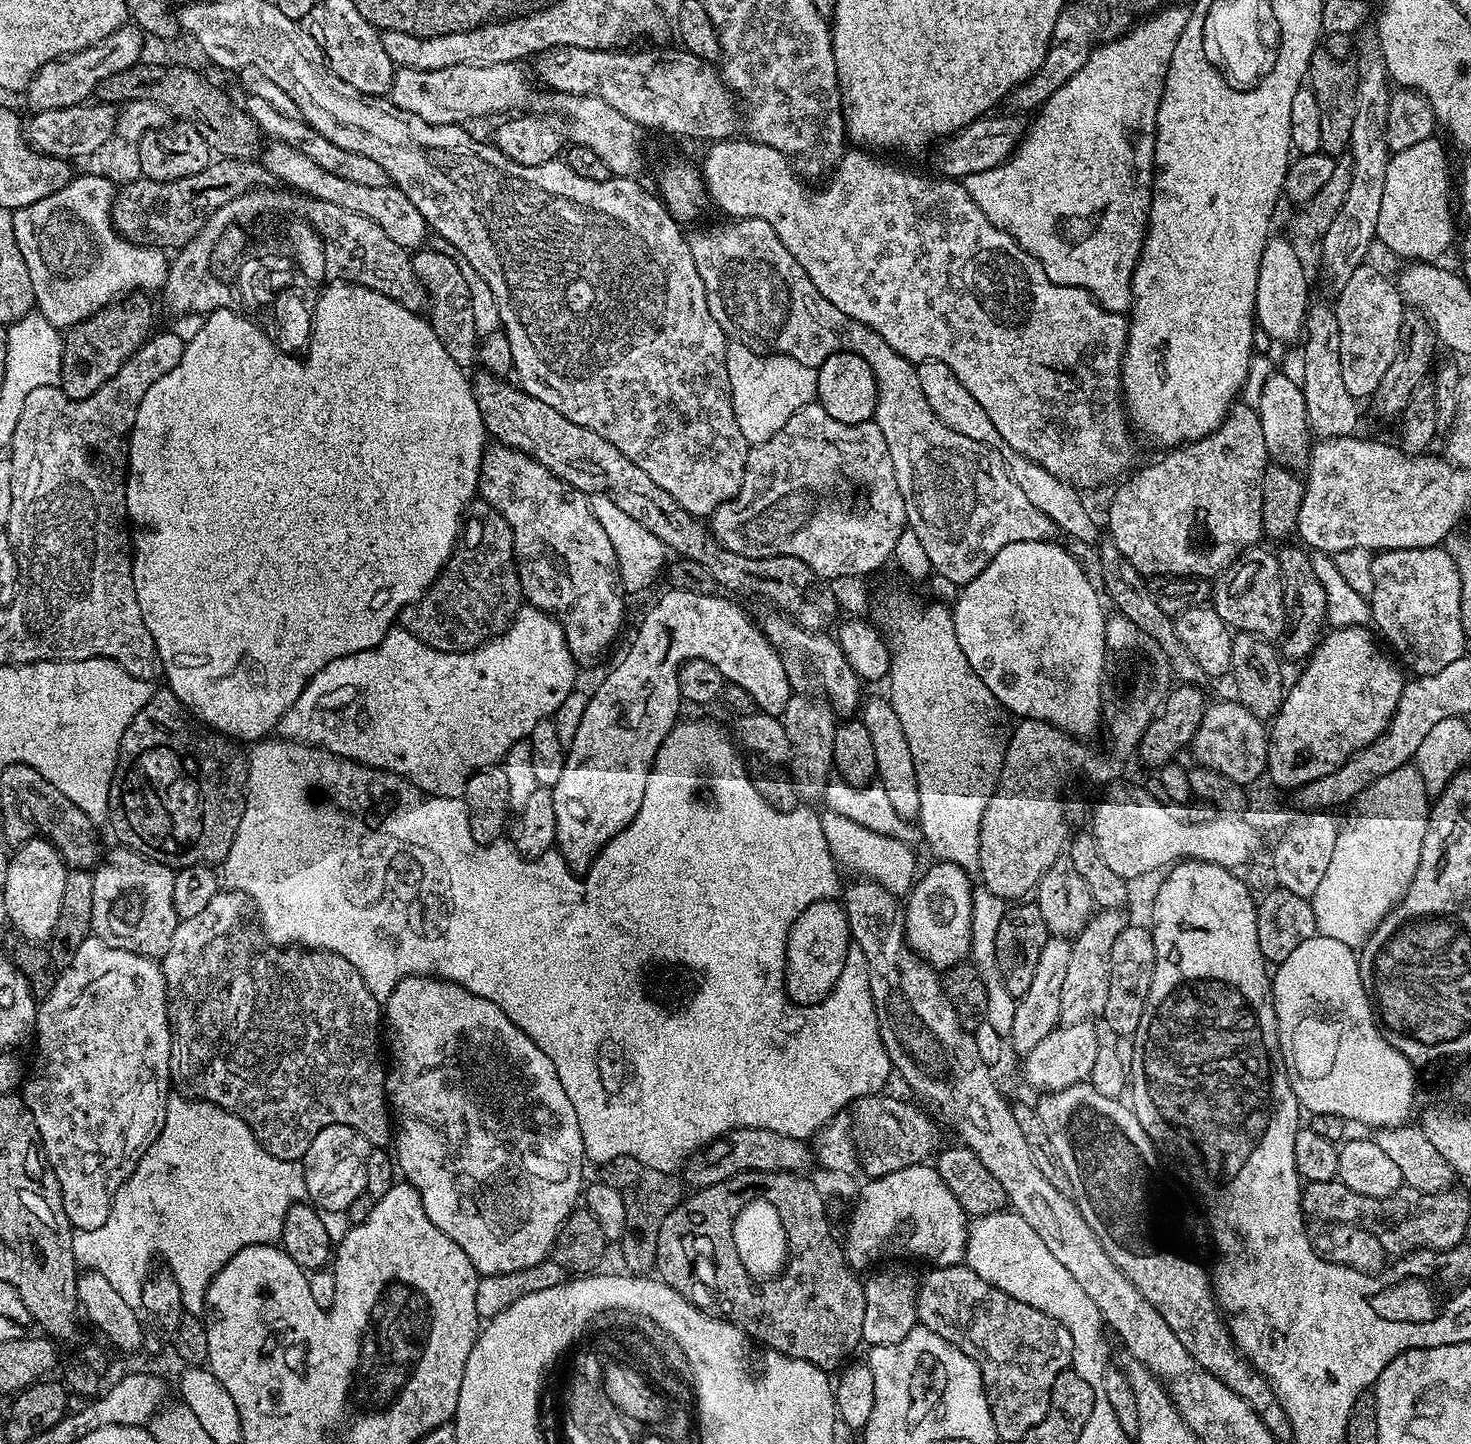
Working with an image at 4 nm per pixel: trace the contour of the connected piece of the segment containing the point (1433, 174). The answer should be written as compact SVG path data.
M1433 138L1417 142L1415 146L1410 146L1410 150L1402 150L1401 152L1393 152L1389 155L1388 165L1386 166L1386 187L1382 189L1382 210L1378 210L1378 226L1376 227L1376 240L1384 243L1390 251L1396 256L1405 256L1408 262L1432 262L1440 256L1448 247L1453 247L1454 236L1452 240L1452 204L1454 208L1454 180L1452 184L1452 176L1448 173L1448 156L1444 153L1444 148L1438 142L1439 139Z

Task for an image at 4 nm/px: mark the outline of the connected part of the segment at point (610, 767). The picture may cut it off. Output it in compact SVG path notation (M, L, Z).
M677 588L668 590L668 593L649 610L644 616L644 621L640 624L640 629L636 632L636 637L632 640L632 645L628 648L628 653L625 654L624 660L620 660L608 672L608 677L597 686L596 689L591 689L588 705L586 706L586 714L582 714L582 723L578 726L578 734L574 734L574 742L567 745L564 765L562 766L562 775L558 777L558 782L552 787L552 797L554 798L554 818L556 819L556 843L560 857L568 863L569 868L577 874L587 873L588 867L592 865L597 854L603 850L607 844L617 836L621 830L634 818L634 814L638 814L638 810L642 806L642 798L646 798L646 782L652 773L652 763L658 752L658 746L662 746L662 742L666 738L668 730L679 721L678 714L681 705L668 704L664 708L664 684L668 686L675 685L676 674L680 670L680 665L692 660L705 660L706 662L714 662L714 666L718 666L718 670L724 675L725 681L729 684L737 684L742 686L742 690L746 690L746 694L750 694L753 705L759 711L767 715L783 717L786 710L786 702L794 695L794 689L790 686L790 682L786 678L786 670L782 666L782 658L778 658L778 654L774 650L774 646L764 637L763 631L735 604L735 599L729 598L724 594L690 594L683 592Z

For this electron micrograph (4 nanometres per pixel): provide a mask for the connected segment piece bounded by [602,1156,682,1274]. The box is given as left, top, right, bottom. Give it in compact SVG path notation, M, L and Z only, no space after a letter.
M619 1156L603 1165L603 1183L614 1186L622 1194L626 1202L628 1215L628 1232L632 1236L632 1245L628 1248L628 1268L632 1274L648 1274L655 1269L658 1254L658 1230L662 1230L662 1222L666 1222L666 1214L680 1205L682 1191L681 1181L675 1175L647 1168L632 1156Z

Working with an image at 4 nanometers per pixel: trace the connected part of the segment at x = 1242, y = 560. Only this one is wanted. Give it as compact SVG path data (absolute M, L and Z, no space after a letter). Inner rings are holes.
M1264 546L1244 549L1231 566L1215 577L1210 604L1229 629L1254 632L1269 642L1283 637L1286 631L1286 605L1277 553L1267 552Z

